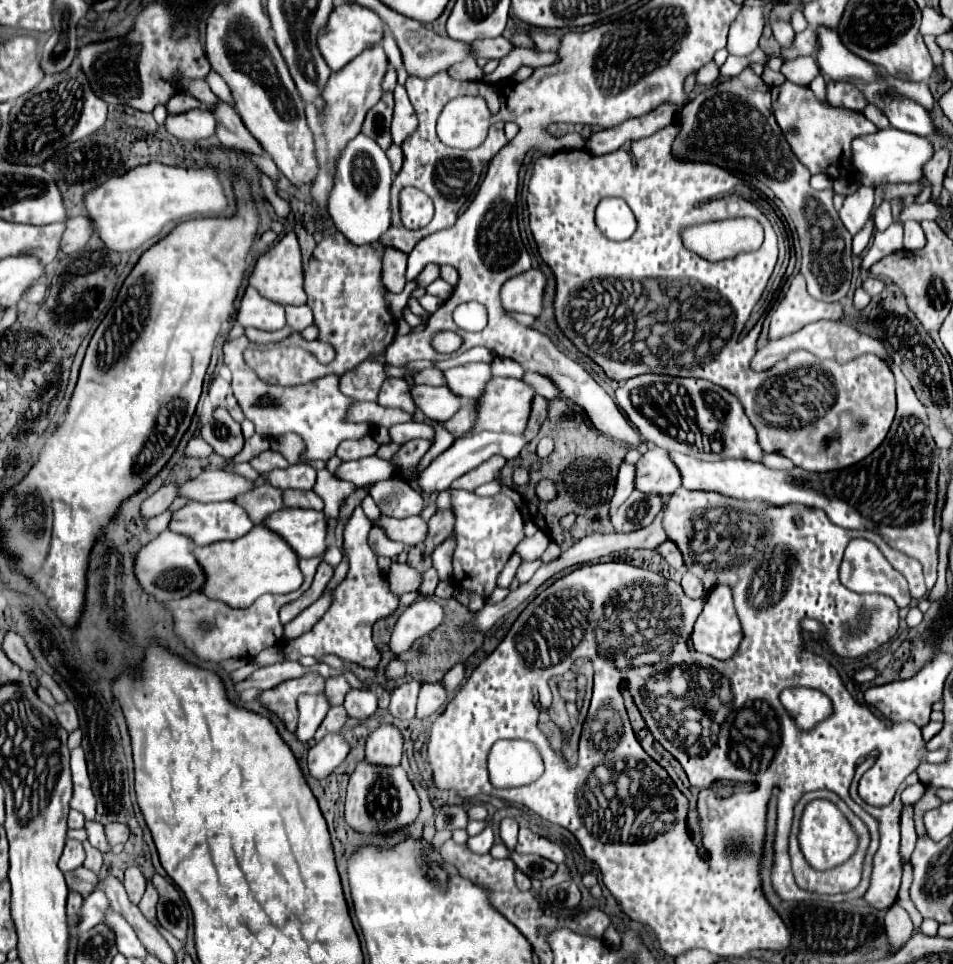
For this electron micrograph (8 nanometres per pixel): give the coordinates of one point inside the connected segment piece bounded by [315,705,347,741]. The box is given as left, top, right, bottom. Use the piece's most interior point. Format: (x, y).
(337, 717)

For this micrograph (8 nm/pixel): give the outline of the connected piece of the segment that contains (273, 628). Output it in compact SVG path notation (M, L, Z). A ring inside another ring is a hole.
M299 559L299 567L305 575L303 585L287 595L263 595L247 609L231 609L223 601L215 601L205 597L203 593L193 593L185 599L177 599L173 603L165 603L167 609L171 609L175 619L175 633L183 639L183 643L195 651L199 659L205 661L225 661L231 657L257 657L263 649L269 649L273 645L273 637L277 643L287 643L283 633L283 623L279 621L279 609L285 603L295 601L303 591L309 589L315 569L321 559Z

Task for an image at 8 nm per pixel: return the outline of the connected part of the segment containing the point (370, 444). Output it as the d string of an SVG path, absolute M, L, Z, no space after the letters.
M365 437L361 441L345 441L337 449L337 457L341 457L343 461L363 459L363 457L369 457L369 455L375 455L375 441L373 441L373 437Z

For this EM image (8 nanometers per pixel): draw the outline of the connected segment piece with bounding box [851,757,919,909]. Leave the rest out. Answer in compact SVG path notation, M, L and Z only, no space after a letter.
M867 757L855 771L855 777L853 777L853 783L851 783L851 799L855 803L859 803L865 811L869 811L869 815L873 815L875 819L879 819L879 829L881 829L881 845L879 845L879 851L875 853L875 859L873 859L873 875L871 875L871 885L869 885L869 891L865 893L865 901L875 907L875 909L889 909L895 899L897 899L897 891L899 891L899 885L901 885L901 873L903 873L903 861L901 861L901 855L899 855L899 839L901 839L901 833L899 833L899 819L901 819L901 809L903 809L903 803L901 803L901 791L911 785L911 783L917 783L917 775L911 773L901 785L899 785L899 791L895 795L895 799L885 805L885 807L871 807L867 803L863 803L863 799L857 795L857 783L861 779L861 775L871 769L871 765L875 763L875 757Z

